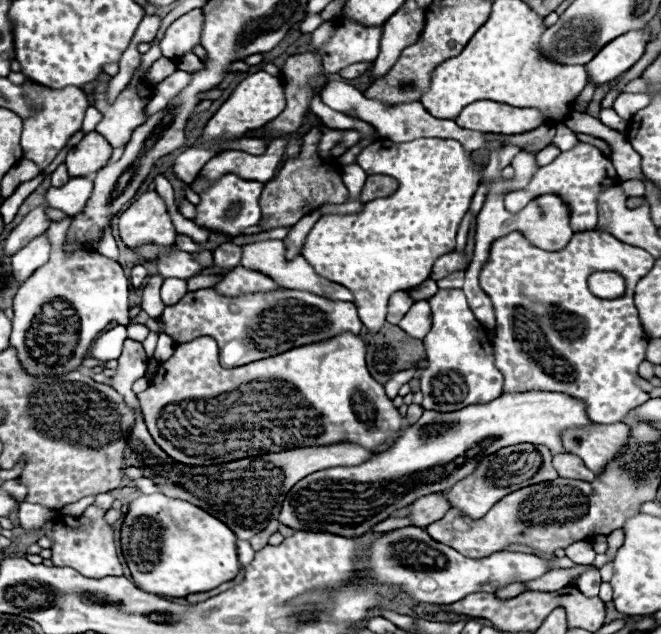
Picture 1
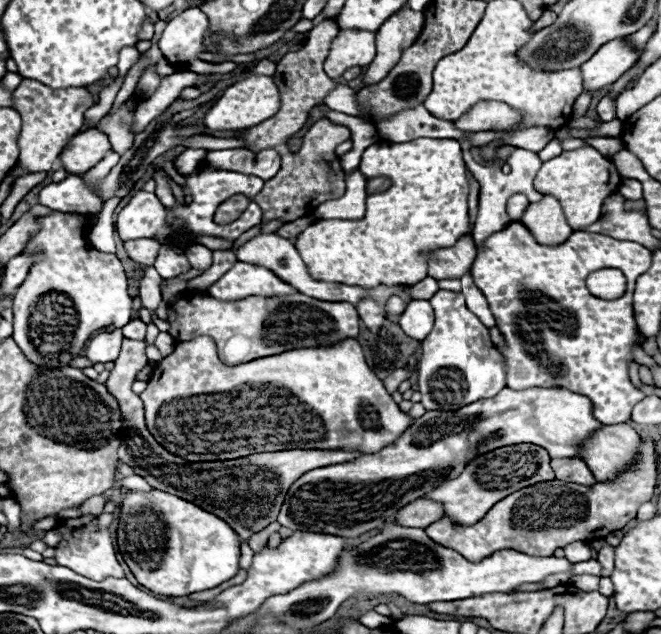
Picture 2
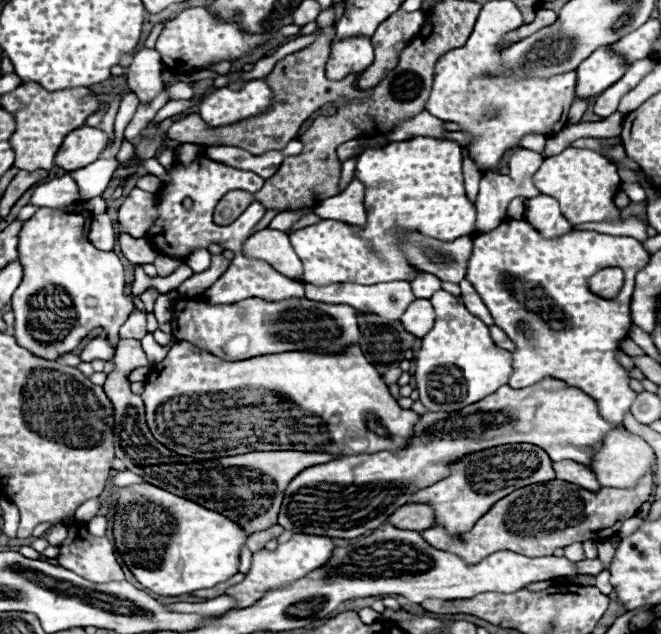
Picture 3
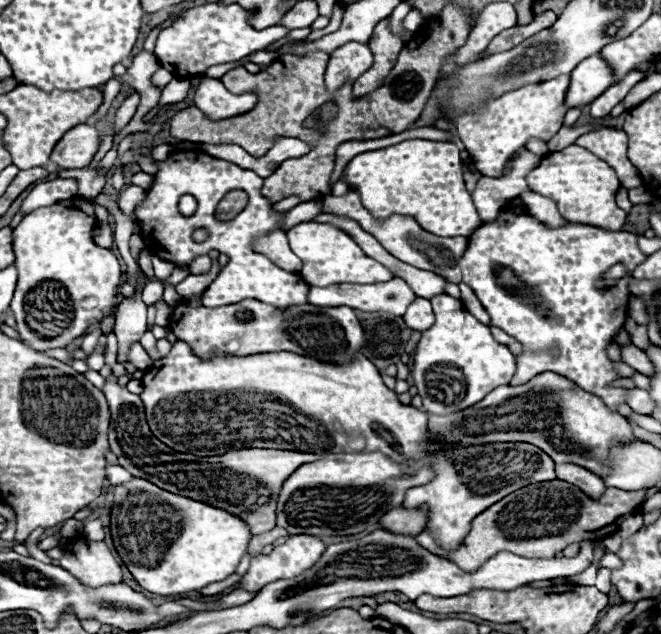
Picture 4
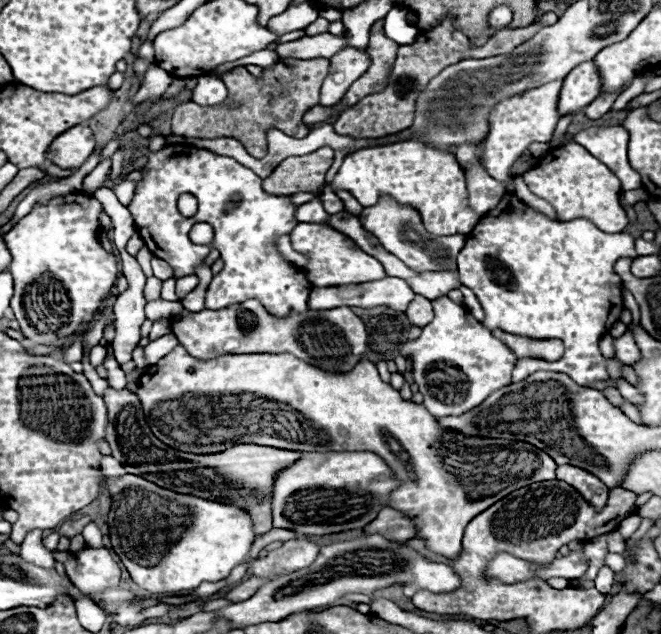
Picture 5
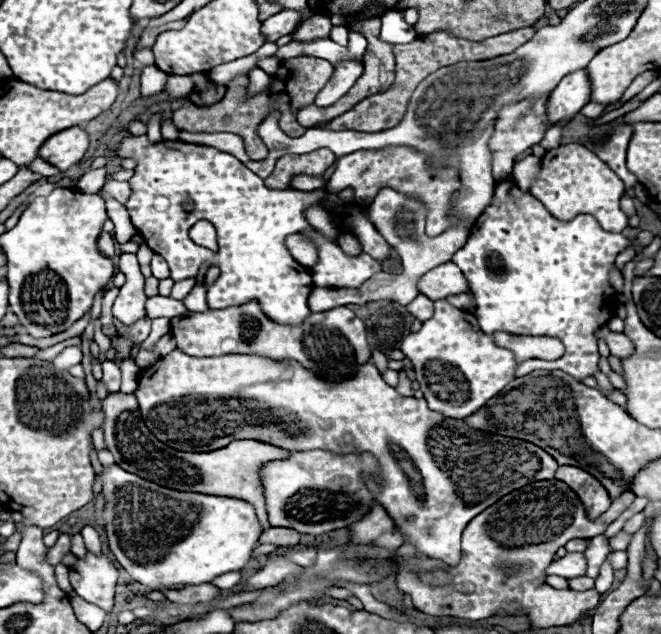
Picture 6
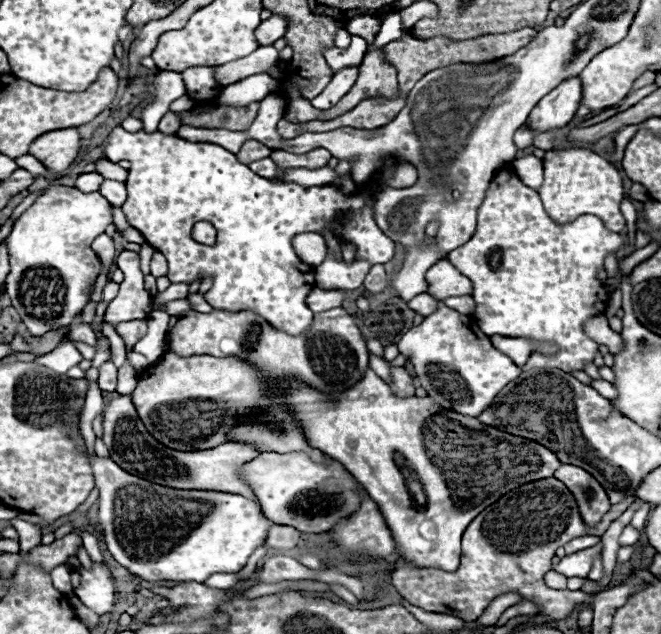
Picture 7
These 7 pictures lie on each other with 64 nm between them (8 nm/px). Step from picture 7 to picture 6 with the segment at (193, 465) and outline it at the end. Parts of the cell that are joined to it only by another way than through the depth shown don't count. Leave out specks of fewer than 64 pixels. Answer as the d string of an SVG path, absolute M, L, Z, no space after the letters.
M114 392L102 400L104 410L104 440L108 450L114 454L114 460L126 472L132 472L144 480L156 482L166 488L174 488L180 492L202 492L202 494L218 494L218 496L238 496L256 508L258 520L268 528L268 516L264 506L264 494L258 478L258 466L266 460L286 458L288 450L278 446L258 442L258 440L232 440L228 446L212 450L212 452L180 452L162 444L154 434L148 432L142 422L138 402L132 394Z

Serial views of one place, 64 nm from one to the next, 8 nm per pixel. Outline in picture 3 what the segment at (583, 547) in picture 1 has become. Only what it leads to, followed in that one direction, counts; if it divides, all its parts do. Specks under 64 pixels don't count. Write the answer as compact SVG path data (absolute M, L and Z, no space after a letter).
M574 542L574 544L566 546L566 548L564 548L564 556L566 556L566 558L570 558L570 560L574 560L574 562L584 560L584 550L582 550L582 544L580 544L580 542Z

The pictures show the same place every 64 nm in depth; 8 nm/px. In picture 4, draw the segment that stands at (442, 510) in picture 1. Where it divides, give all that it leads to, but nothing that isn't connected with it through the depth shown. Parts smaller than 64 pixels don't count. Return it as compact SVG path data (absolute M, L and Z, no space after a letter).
M394 508L388 510L386 516L380 518L378 526L392 534L404 534L404 536L416 536L426 526L426 510L406 510L406 508Z

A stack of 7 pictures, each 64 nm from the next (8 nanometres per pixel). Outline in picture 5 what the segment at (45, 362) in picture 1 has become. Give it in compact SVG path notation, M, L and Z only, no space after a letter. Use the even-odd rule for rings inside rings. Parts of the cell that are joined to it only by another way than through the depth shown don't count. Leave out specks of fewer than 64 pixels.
M72 192L72 194L66 194L66 196L54 196L48 200L48 204L34 204L32 212L26 214L10 232L4 234L4 244L8 246L10 254L12 254L12 264L10 264L10 274L12 274L12 280L14 280L14 296L10 300L10 306L16 314L16 320L20 324L20 330L26 338L30 338L34 344L50 344L54 342L56 338L62 338L62 336L68 336L72 334L80 322L90 322L92 320L92 314L96 310L102 308L102 300L106 300L110 296L110 290L118 278L118 268L116 268L116 258L114 254L106 252L100 242L98 242L98 232L100 232L100 214L102 214L102 204L94 198L94 196L86 196L82 192ZM105 358L104 368L106 368L106 380L112 388L126 388L126 378L124 378L124 370L120 368L120 364L115 358Z

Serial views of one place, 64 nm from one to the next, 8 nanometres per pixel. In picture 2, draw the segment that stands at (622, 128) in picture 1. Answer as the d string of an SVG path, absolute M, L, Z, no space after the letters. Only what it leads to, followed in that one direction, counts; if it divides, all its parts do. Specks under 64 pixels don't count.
M606 94L600 102L598 102L598 108L596 108L598 116L602 118L602 122L608 122L616 116L616 96L610 96Z

